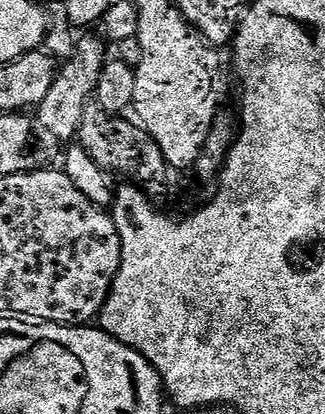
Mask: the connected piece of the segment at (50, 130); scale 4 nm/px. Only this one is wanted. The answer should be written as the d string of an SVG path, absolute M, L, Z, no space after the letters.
M87 34L77 43L73 56L62 61L61 67L55 73L53 86L49 86L49 92L44 100L36 107L37 124L55 140L70 143L77 135L81 118L85 114L86 104L93 100L97 90L97 82L101 78L101 70L109 59L108 45L98 35Z

